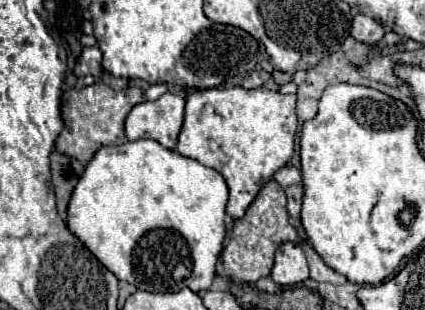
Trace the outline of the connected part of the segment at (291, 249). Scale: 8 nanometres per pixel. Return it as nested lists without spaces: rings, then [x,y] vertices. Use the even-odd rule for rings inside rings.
[[[284,242],[278,246],[270,278],[280,286],[294,286],[308,278],[308,262],[300,244]]]

